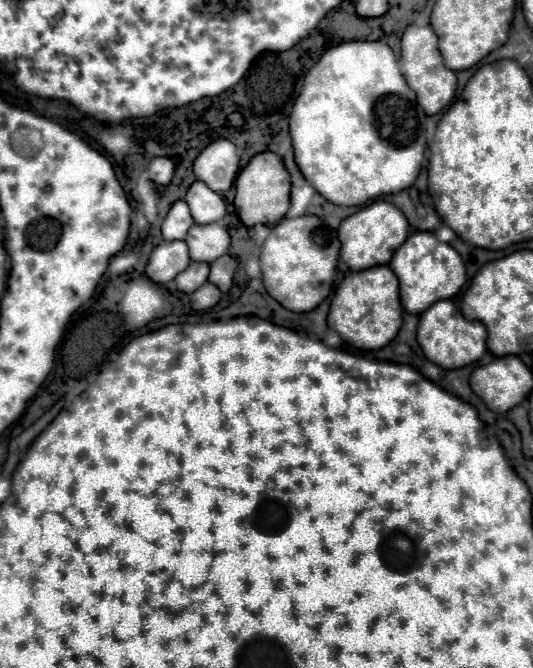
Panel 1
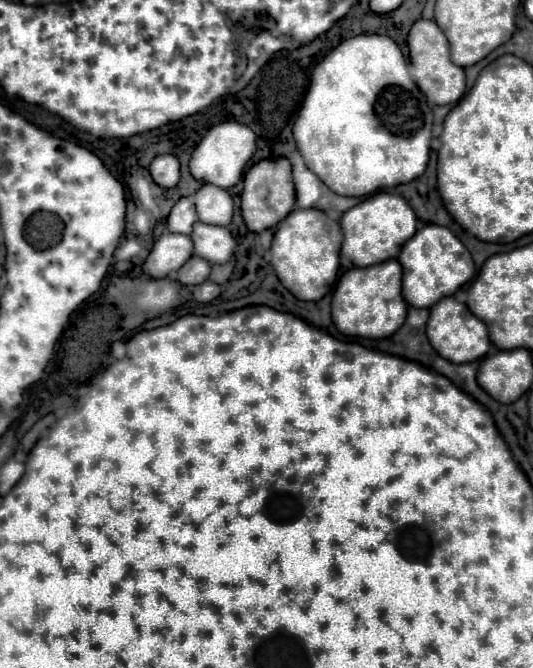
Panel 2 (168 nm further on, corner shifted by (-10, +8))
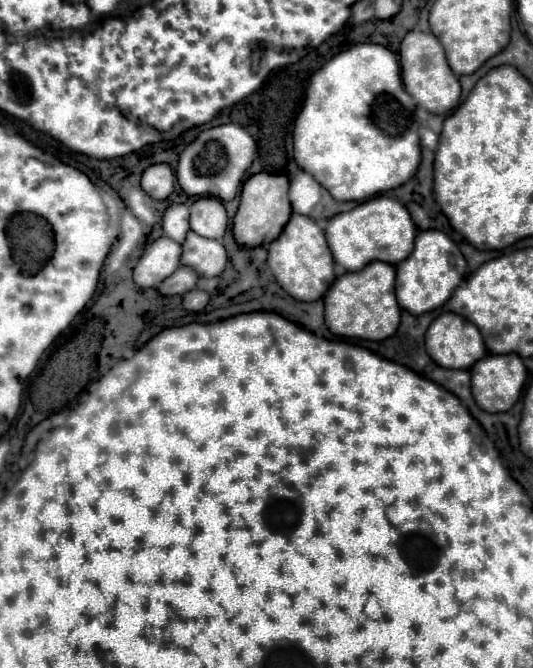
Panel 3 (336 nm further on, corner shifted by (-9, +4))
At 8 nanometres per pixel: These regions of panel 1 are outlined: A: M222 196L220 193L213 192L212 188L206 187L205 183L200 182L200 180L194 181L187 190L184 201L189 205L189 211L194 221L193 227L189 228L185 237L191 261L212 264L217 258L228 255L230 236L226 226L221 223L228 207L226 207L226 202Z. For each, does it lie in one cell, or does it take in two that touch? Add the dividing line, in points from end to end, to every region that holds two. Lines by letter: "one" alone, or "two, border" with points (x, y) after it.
A: two, border (220, 222), (206, 223), (193, 223)

